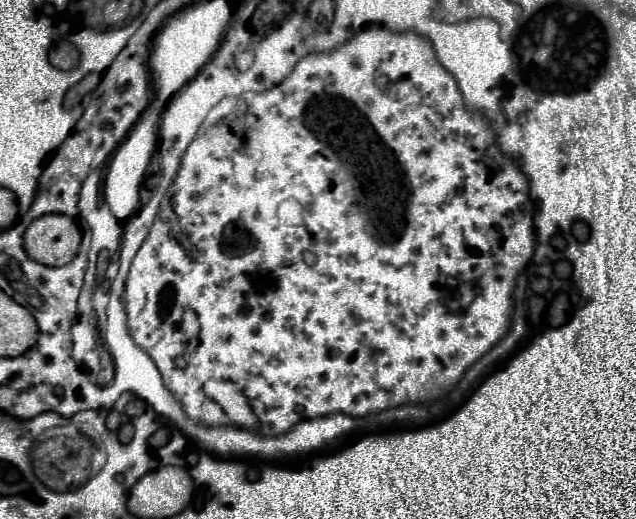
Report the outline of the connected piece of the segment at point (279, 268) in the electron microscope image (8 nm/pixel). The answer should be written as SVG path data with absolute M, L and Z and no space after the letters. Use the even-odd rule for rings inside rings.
M371 24L355 34L353 40L329 54L305 56L277 88L265 90L255 96L251 112L257 116L257 122L245 134L245 144L239 154L243 158L241 166L237 168L237 176L229 178L225 174L225 164L205 164L209 162L209 158L205 158L205 142L209 136L201 136L191 142L183 156L181 170L167 190L155 224L147 240L139 248L125 280L123 300L129 332L135 344L139 344L157 364L167 390L173 396L181 398L183 410L189 418L197 420L199 424L207 424L207 396L203 392L203 384L209 378L231 380L249 398L249 404L259 418L261 434L279 436L285 434L293 424L307 418L317 418L333 412L343 412L347 416L365 416L369 412L387 410L405 402L421 402L421 388L425 392L425 388L429 388L429 380L439 376L441 380L445 380L445 384L455 384L475 360L479 360L491 346L497 344L497 340L507 334L513 284L517 274L527 266L533 256L535 232L527 178L521 174L519 168L513 168L513 162L497 150L495 134L489 128L489 122L481 114L471 114L465 108L455 78L439 64L431 44L423 36L417 36L413 32L395 34L383 26ZM345 182L373 184L349 184L345 188ZM285 200L297 200L305 210L307 220L301 220L299 226L283 224L279 220L279 206ZM447 276L453 276L461 282L475 282L481 288L477 300L467 308L465 314L453 314L447 306L441 306L439 302L441 288ZM185 304L191 304L191 308L197 312L201 336L195 356L187 362L185 368L181 368L179 378L175 358L183 352L179 326Z

